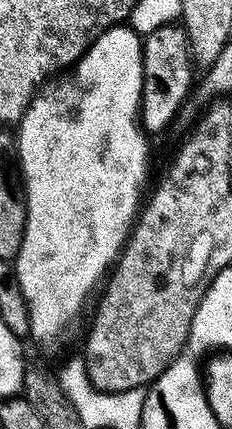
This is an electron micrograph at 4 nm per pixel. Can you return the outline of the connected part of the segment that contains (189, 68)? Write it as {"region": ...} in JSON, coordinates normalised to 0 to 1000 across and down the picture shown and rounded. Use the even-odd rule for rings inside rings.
{"region":[[[767,54],[716,56],[612,86],[616,98],[616,217],[599,256],[616,305],[668,322],[772,270],[806,221],[832,214],[849,186],[849,159],[828,142],[806,70]],[[845,168],[845,177],[841,177]],[[823,193],[828,205],[823,205]]]}

